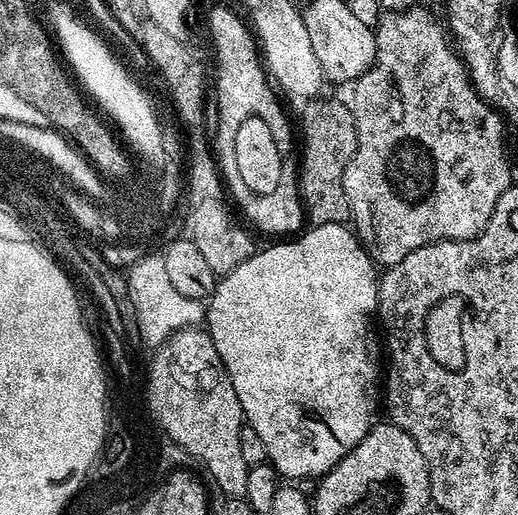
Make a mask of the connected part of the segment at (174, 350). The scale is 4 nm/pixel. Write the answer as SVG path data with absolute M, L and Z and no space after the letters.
M199 326L186 328L159 353L153 370L145 375L150 385L147 408L154 423L163 427L166 439L183 449L191 460L200 460L224 497L245 497L249 466L241 455L243 411L211 335Z

